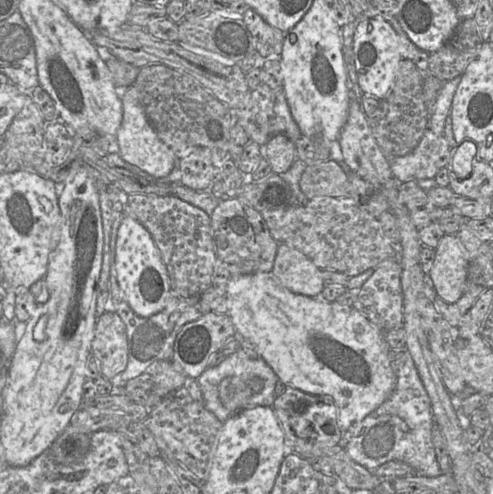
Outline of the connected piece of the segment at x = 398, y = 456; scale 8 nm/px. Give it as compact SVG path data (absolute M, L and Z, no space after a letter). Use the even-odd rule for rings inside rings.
M405 352L405 361L396 374L396 385L390 397L364 419L342 435L340 445L356 463L374 471L382 464L397 460L411 466L417 475L442 475L432 442L434 418L430 398L423 386L413 358Z

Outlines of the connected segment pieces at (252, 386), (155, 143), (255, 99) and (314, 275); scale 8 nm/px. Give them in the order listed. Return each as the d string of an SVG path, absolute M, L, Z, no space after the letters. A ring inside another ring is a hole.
M228 376L219 384L219 398L223 406L232 413L241 411L248 399L263 388L263 380L254 376L242 380L238 376Z
M132 84L126 89L119 91L121 91L123 105L123 119L115 136L117 153L124 161L139 167L155 178L167 176L176 164L173 151L159 139L153 126L147 119L138 100L138 91L135 86Z
M261 83L251 90L248 105L233 112L235 122L244 128L251 141L260 146L265 146L275 134L284 134L294 142L302 136L283 88L271 88Z
M279 244L272 274L292 292L314 297L325 287L322 270L298 249Z

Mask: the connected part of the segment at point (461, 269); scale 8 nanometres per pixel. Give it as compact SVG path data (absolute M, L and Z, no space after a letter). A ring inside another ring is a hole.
M444 234L435 248L435 259L429 273L434 290L447 303L456 302L464 291L467 278L466 253L454 234Z

